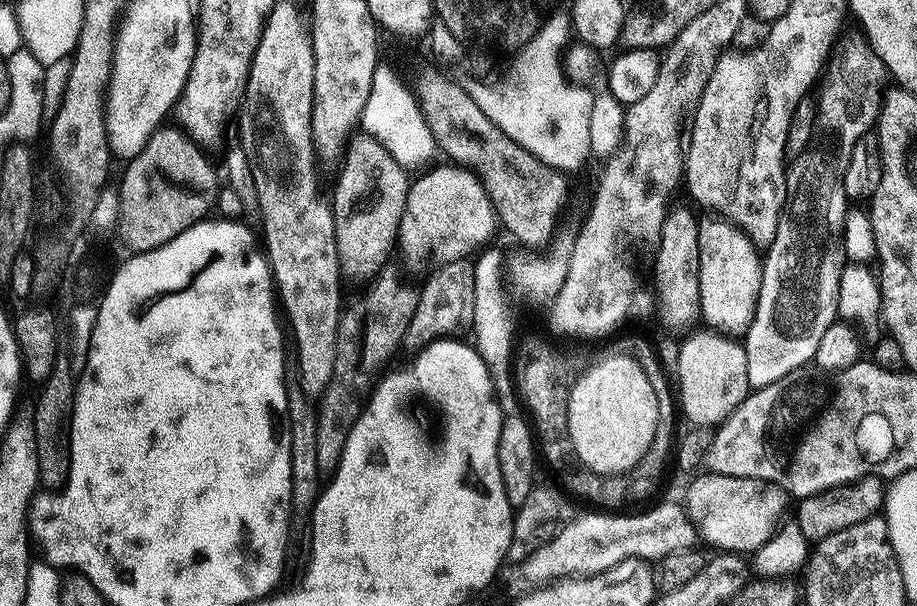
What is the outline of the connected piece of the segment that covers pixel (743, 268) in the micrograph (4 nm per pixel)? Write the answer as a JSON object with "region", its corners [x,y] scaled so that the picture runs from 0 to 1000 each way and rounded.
{"region":[[[788,360],[775,361],[762,365],[763,518],[773,543],[795,558],[807,558],[815,550],[824,521],[833,450],[831,422],[803,371]]]}

